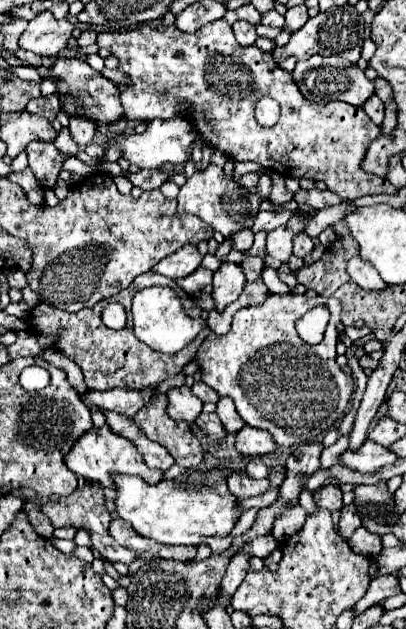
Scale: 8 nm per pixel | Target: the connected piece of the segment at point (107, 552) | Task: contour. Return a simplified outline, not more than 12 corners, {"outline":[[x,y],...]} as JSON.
{"outline":[[85,485],[41,508],[55,528],[85,528],[105,560],[131,564],[135,552],[109,538],[103,492]]}

